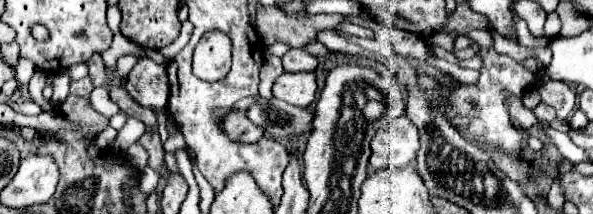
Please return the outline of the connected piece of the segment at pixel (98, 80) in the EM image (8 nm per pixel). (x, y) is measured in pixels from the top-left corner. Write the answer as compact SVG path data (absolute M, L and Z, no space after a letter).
M98 52L92 54L92 58L86 62L86 66L88 66L88 76L92 78L92 84L102 86L106 82L106 66L104 66L100 54Z

